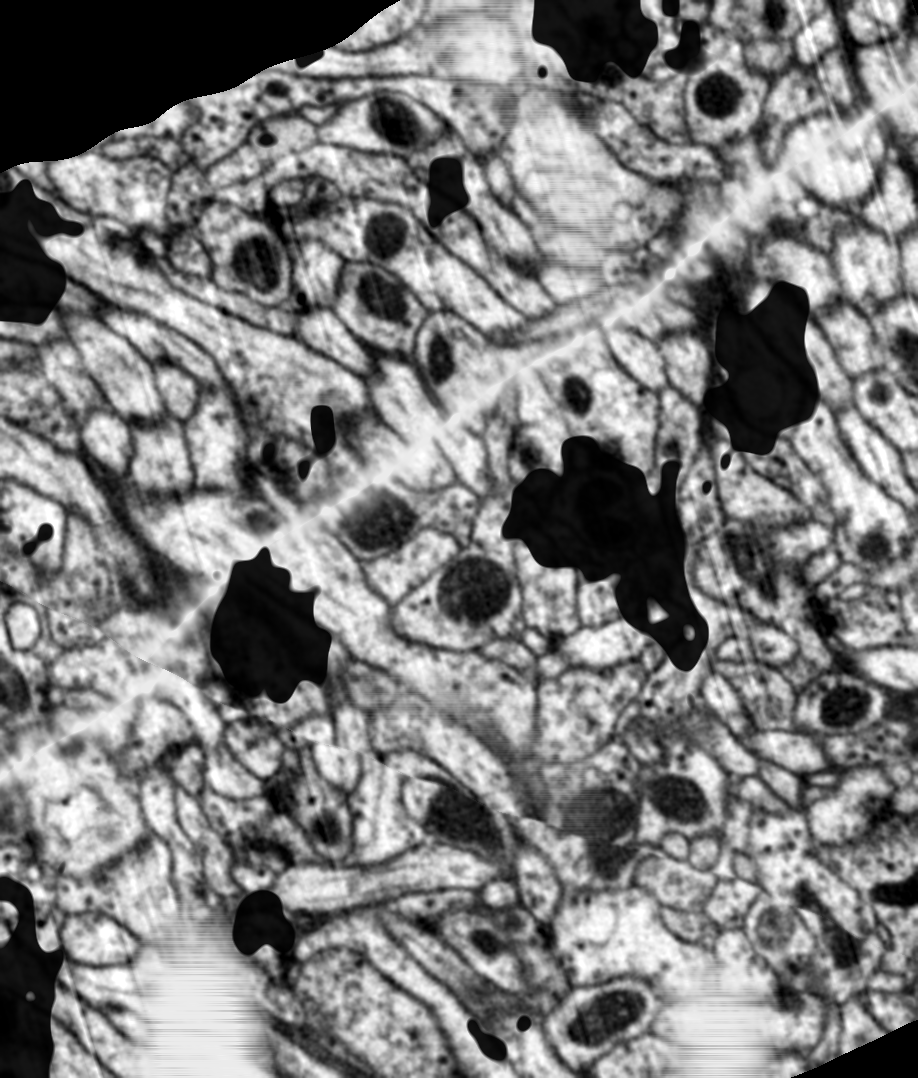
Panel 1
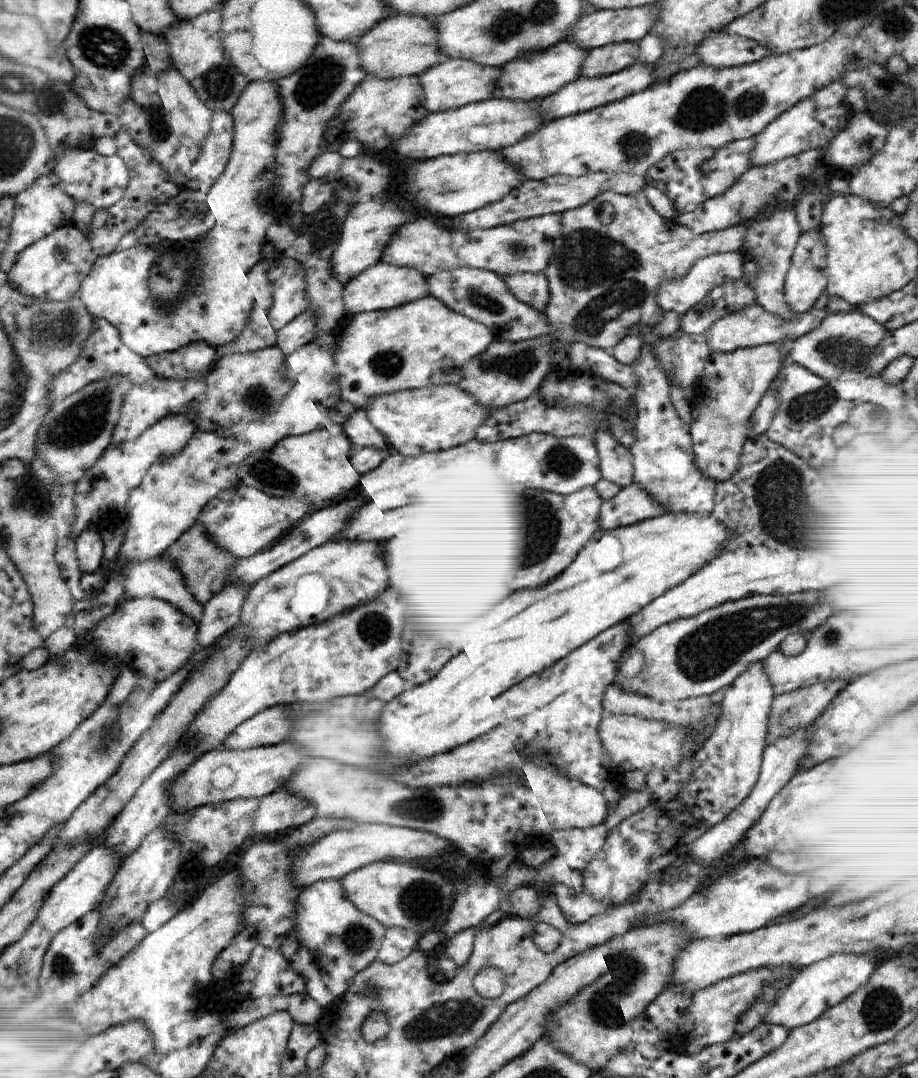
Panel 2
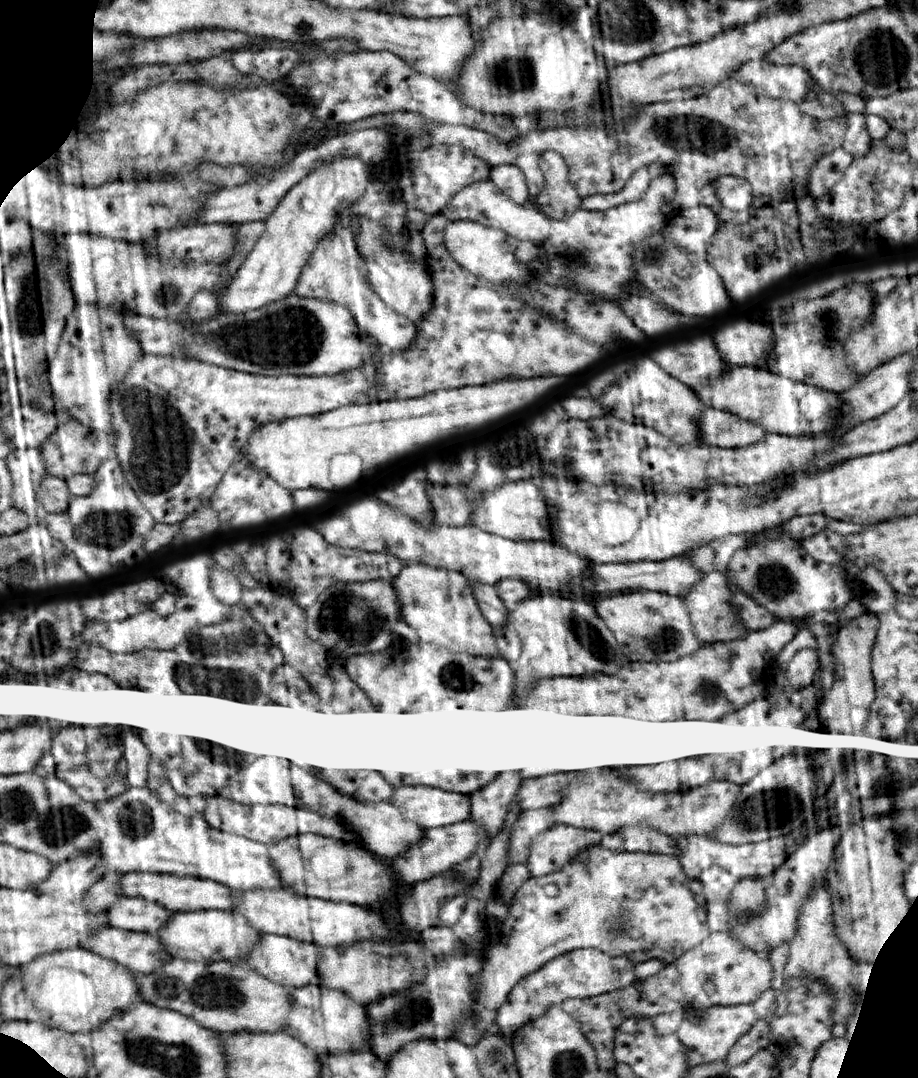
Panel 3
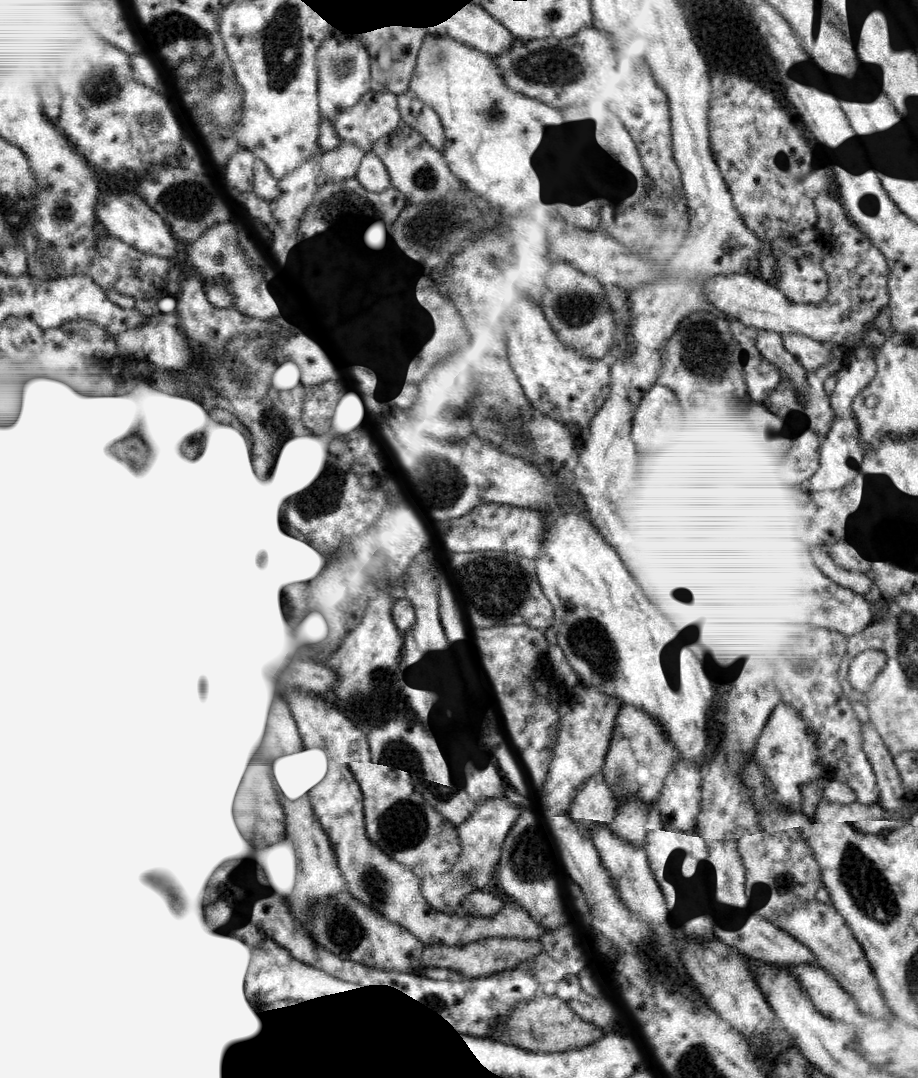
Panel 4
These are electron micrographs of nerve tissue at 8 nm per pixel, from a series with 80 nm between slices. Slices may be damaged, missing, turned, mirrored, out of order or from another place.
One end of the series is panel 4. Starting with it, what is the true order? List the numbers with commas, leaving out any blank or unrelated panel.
4, 1, 3, 2

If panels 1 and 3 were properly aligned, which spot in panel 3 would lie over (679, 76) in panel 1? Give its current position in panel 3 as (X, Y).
(609, 1051)

